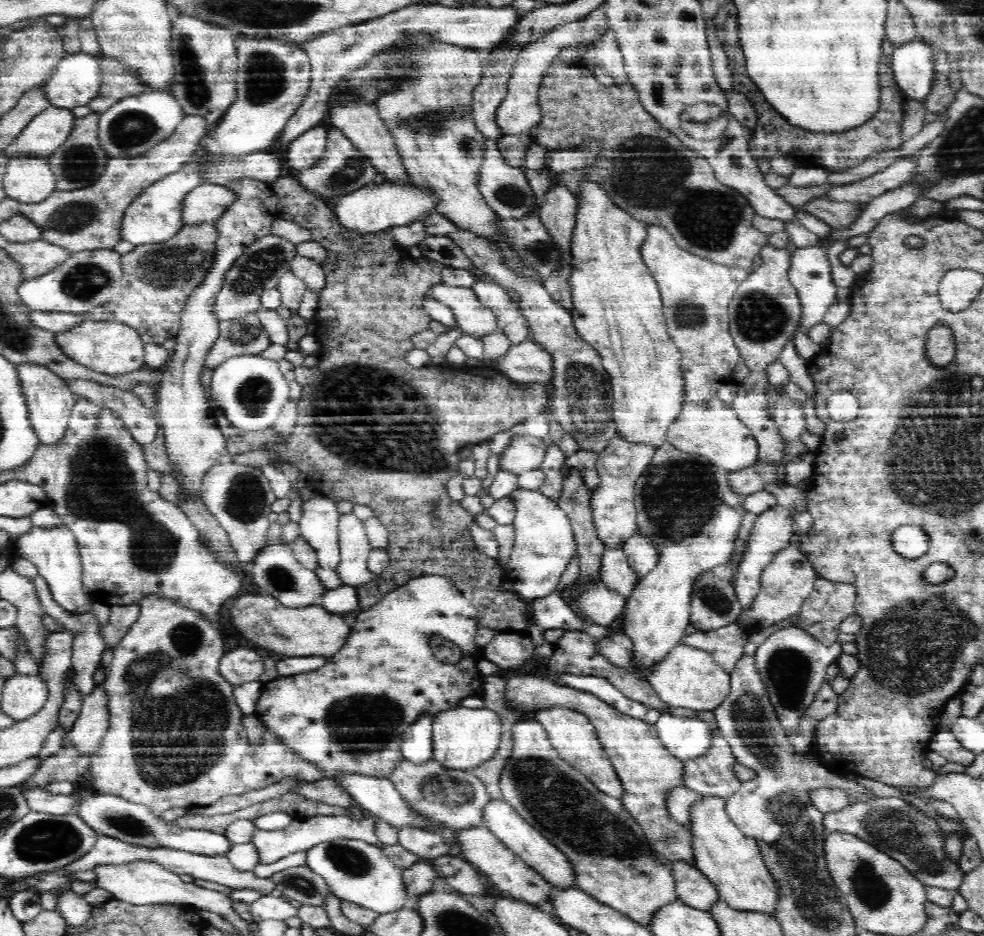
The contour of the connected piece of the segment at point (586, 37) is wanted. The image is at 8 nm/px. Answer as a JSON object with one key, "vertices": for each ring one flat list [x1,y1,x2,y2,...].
{"vertices":[[605,6,593,10,583,19,565,22,553,28,544,38,527,45,519,54,514,63,511,77,507,84,507,93,497,110,496,123,500,126,502,136,529,134,532,126,538,126,541,118,539,105,537,104,541,78,545,68,559,56,560,50,568,46,576,47,577,44,590,44,598,40,600,34,608,30,609,22,606,16]]}

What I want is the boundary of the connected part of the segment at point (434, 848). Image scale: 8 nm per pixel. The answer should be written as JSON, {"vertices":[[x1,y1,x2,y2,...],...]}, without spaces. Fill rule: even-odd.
{"vertices":[[405,827,397,833,397,837,406,850,418,854,424,860,455,852,449,844,445,843,443,836,436,831]]}

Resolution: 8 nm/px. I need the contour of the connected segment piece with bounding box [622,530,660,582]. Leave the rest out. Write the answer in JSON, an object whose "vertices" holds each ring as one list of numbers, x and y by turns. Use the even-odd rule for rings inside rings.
{"vertices":[[636,530,623,546,626,562,636,571,638,581,648,574,660,560,660,550,648,535]]}

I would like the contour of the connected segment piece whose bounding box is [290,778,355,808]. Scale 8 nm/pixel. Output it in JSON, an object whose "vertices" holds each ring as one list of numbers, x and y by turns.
{"vertices":[[321,778,318,781,300,781,294,783,290,793,314,799,316,802,325,802,332,806,346,808,355,803,355,798,336,779]]}

